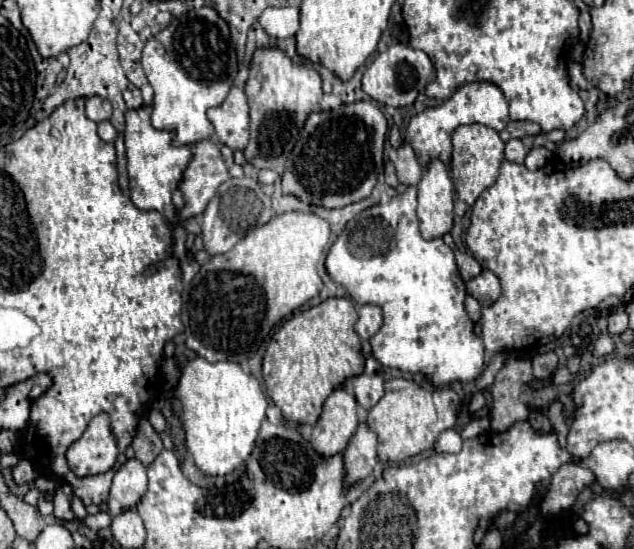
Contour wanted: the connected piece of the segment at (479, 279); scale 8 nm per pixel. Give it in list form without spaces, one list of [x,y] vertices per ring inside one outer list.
[[[483,270],[479,276],[475,276],[473,280],[467,282],[467,294],[471,294],[483,308],[487,308],[501,294],[499,278],[491,270]]]

